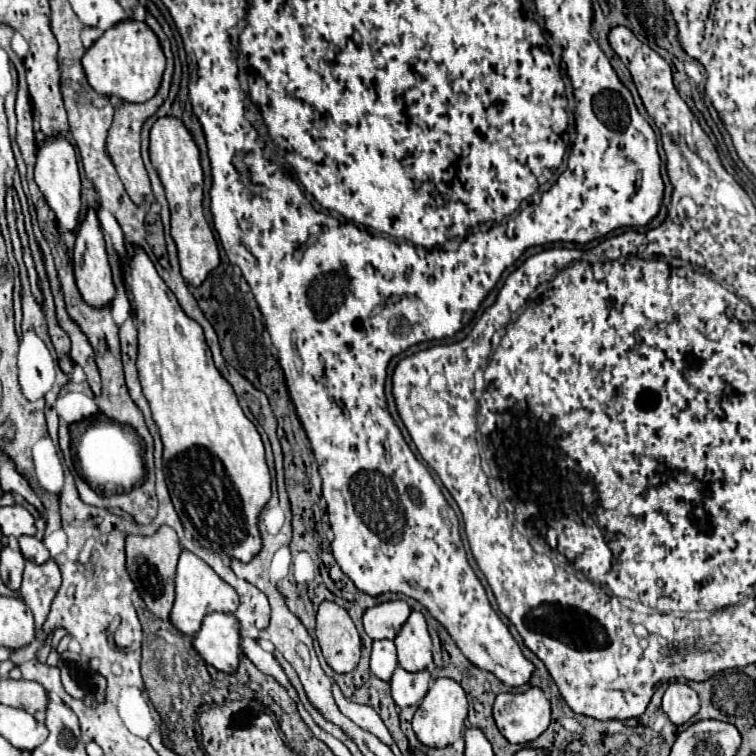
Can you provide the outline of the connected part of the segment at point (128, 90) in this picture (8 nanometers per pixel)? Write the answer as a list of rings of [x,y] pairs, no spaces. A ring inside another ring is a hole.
[[[125,19],[107,29],[83,57],[83,69],[87,73],[89,85],[101,95],[117,95],[123,101],[141,103],[149,101],[159,85],[165,71],[165,55],[159,43],[159,37],[143,21]]]

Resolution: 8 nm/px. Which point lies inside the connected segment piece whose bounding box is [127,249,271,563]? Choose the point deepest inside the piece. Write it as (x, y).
(215, 468)

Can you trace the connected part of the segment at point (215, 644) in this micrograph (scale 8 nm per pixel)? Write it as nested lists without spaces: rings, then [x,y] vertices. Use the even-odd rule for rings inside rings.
[[[209,613],[201,625],[201,631],[195,635],[193,645],[197,653],[211,663],[215,669],[223,673],[235,673],[239,667],[239,657],[241,657],[241,633],[239,633],[239,621],[235,615],[227,613]]]

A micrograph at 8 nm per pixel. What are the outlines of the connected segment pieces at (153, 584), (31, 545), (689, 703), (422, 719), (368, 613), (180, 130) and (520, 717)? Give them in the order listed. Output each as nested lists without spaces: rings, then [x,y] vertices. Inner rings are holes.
[[[161,527],[155,535],[151,537],[127,537],[127,571],[129,577],[133,579],[141,599],[145,601],[147,609],[159,617],[159,619],[169,619],[169,613],[173,609],[173,599],[175,599],[175,567],[181,555],[181,545],[179,537],[171,527]]]
[[[23,535],[23,537],[19,539],[19,549],[21,549],[21,553],[23,553],[25,559],[35,561],[35,563],[45,563],[45,561],[51,559],[47,547],[45,547],[43,541],[37,539],[37,537],[27,537],[27,535]]]
[[[673,681],[663,695],[663,711],[675,725],[681,725],[699,711],[699,697],[687,683]]]
[[[441,677],[441,679],[435,679],[427,695],[423,697],[419,711],[413,717],[413,731],[419,737],[419,741],[425,745],[445,747],[463,737],[465,719],[467,719],[467,697],[465,697],[463,687],[453,679]]]
[[[393,599],[369,607],[363,613],[365,633],[371,639],[393,639],[397,635],[397,629],[401,629],[401,625],[405,623],[405,617],[409,617],[409,613],[411,609],[403,599]]]
[[[159,117],[151,127],[151,163],[159,173],[171,209],[171,237],[179,251],[181,275],[191,285],[201,285],[219,265],[219,247],[203,213],[203,169],[191,131],[177,117]]]
[[[529,687],[523,693],[499,693],[493,703],[493,717],[505,739],[523,745],[547,729],[551,705],[539,687]]]

